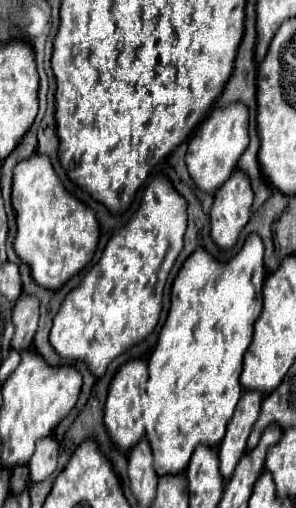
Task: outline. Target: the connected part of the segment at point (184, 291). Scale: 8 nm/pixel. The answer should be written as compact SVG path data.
M250 234L242 250L226 264L212 260L202 248L198 248L182 266L172 286L172 304L166 324L160 330L156 350L148 358L137 358L146 362L148 378L142 384L142 422L144 436L152 442L152 454L156 462L156 474L182 474L188 460L198 444L216 448L226 432L228 420L232 418L236 404L242 394L240 372L242 358L254 336L254 322L262 310L262 284L264 272L264 244L258 234Z

